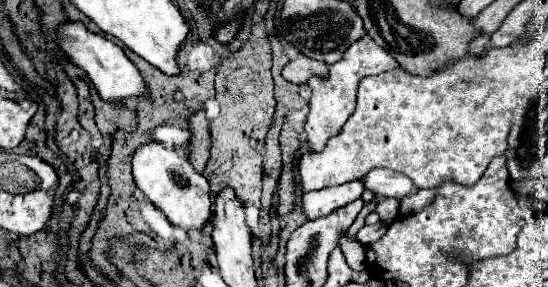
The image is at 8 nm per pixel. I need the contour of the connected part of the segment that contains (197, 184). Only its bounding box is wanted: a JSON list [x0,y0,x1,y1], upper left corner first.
[132,140,212,230]

